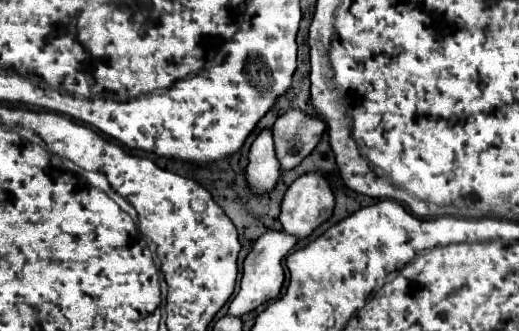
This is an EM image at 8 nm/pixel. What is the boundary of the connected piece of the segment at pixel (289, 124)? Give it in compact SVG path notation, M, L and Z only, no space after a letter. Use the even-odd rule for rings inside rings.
M290 110L280 116L272 126L280 170L286 172L296 168L314 150L324 128L322 120L304 116L298 110Z

